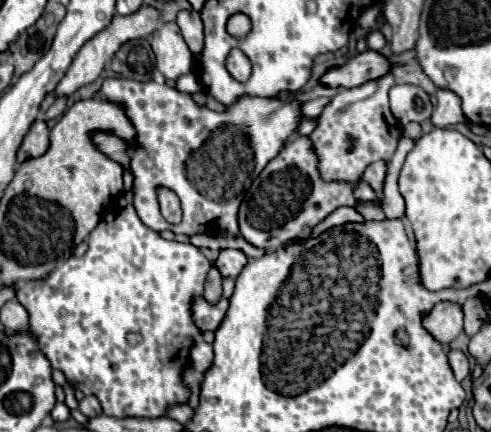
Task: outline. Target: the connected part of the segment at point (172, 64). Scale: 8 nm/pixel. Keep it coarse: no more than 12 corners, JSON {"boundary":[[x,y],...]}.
{"boundary":[[175,22],[153,32],[151,48],[167,80],[191,72],[193,56]]}

